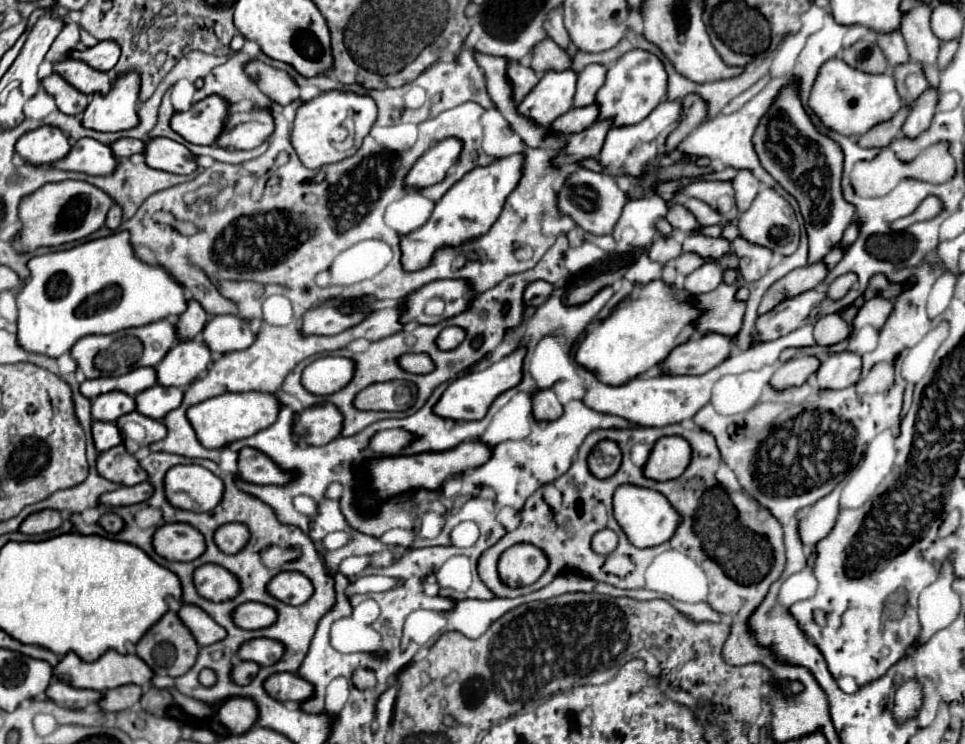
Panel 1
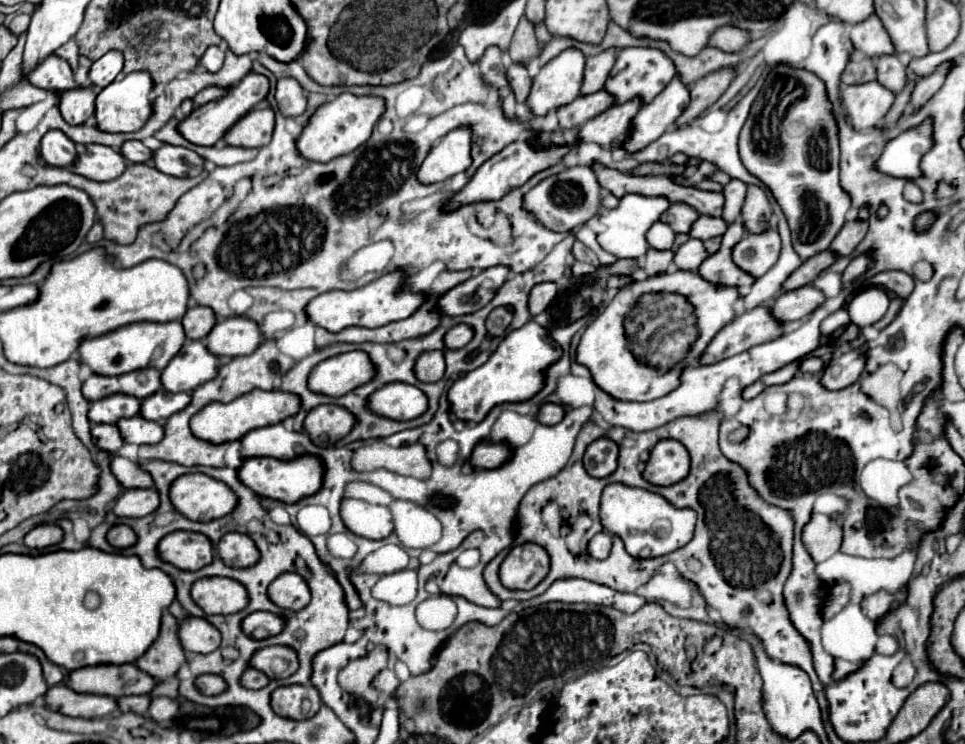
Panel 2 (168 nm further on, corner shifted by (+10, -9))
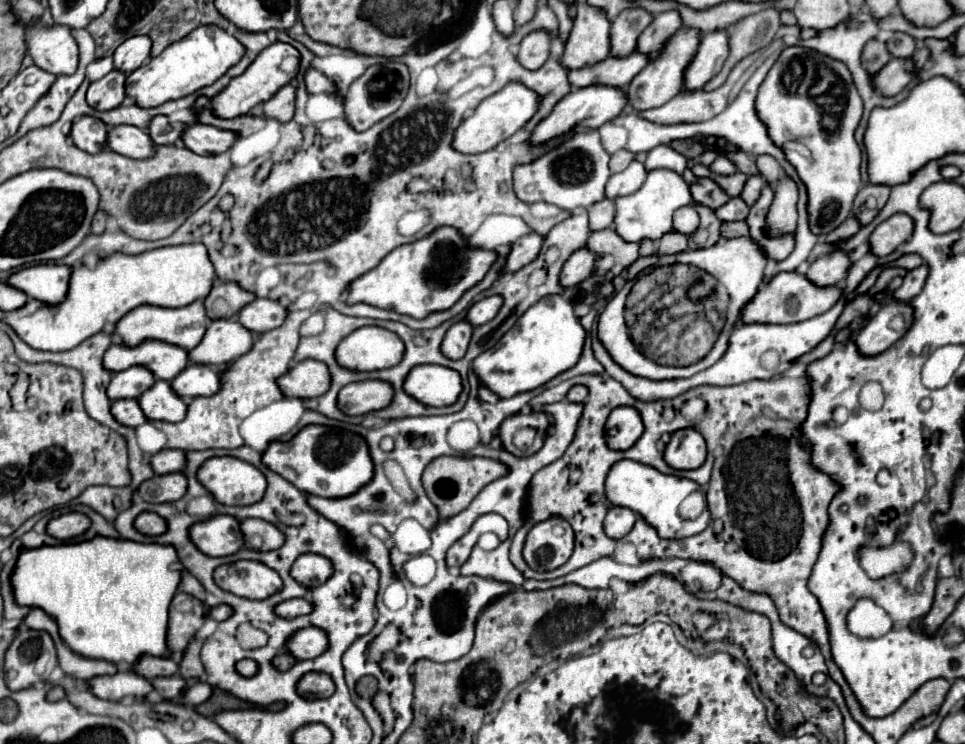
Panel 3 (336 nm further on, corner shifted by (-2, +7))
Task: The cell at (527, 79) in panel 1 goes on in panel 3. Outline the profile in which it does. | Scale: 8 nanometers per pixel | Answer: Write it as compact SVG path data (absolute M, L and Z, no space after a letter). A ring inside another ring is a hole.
M532 32L528 34L518 48L518 62L526 70L538 70L548 60L548 46L550 36L546 32Z

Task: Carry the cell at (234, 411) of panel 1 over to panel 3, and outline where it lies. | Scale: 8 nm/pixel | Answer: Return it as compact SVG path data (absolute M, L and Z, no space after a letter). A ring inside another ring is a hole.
M304 360L278 378L278 386L286 398L316 398L328 390L330 372L324 362Z

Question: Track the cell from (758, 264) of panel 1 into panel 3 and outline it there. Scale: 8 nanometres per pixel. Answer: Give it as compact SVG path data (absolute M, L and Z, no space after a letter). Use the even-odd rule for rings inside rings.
M782 174L774 188L774 202L766 216L764 234L768 238L780 238L796 230L796 202L798 202L796 184Z

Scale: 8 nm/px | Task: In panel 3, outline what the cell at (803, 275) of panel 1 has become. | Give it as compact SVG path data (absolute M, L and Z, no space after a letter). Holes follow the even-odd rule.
M848 216L844 220L844 224L840 224L836 230L832 230L830 234L824 236L824 242L826 244L838 244L838 242L846 242L848 238L852 238L856 232L860 230L860 224L854 216Z

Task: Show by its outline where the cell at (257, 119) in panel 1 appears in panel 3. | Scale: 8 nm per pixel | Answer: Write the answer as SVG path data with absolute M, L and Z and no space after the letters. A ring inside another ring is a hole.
M284 86L280 88L270 100L262 104L264 118L272 118L278 122L288 122L294 116L294 88Z

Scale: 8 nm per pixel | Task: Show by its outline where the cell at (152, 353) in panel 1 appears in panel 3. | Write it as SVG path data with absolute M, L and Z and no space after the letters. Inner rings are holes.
M196 300L182 308L160 308L160 306L144 304L144 306L130 310L124 318L118 320L114 328L114 336L118 336L122 344L130 348L134 348L136 344L142 344L144 340L164 340L184 350L192 350L202 340L206 328L208 328L208 316L206 316L202 300Z

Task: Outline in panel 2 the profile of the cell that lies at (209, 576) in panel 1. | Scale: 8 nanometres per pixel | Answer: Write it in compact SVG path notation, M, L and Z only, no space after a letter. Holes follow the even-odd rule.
M202 578L194 582L192 598L206 614L234 614L248 606L246 588L232 578Z

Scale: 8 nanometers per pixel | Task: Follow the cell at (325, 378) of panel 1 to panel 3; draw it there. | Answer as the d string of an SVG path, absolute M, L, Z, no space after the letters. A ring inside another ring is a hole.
M364 326L338 344L336 362L348 370L368 372L396 366L402 354L404 344L394 332L378 326Z

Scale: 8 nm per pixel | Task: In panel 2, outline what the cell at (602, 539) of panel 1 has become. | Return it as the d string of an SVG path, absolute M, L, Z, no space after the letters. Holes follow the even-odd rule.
M602 530L602 532L598 532L598 534L590 540L590 544L588 544L588 554L590 554L592 558L608 558L610 548L612 548L612 534L606 532L606 530Z

